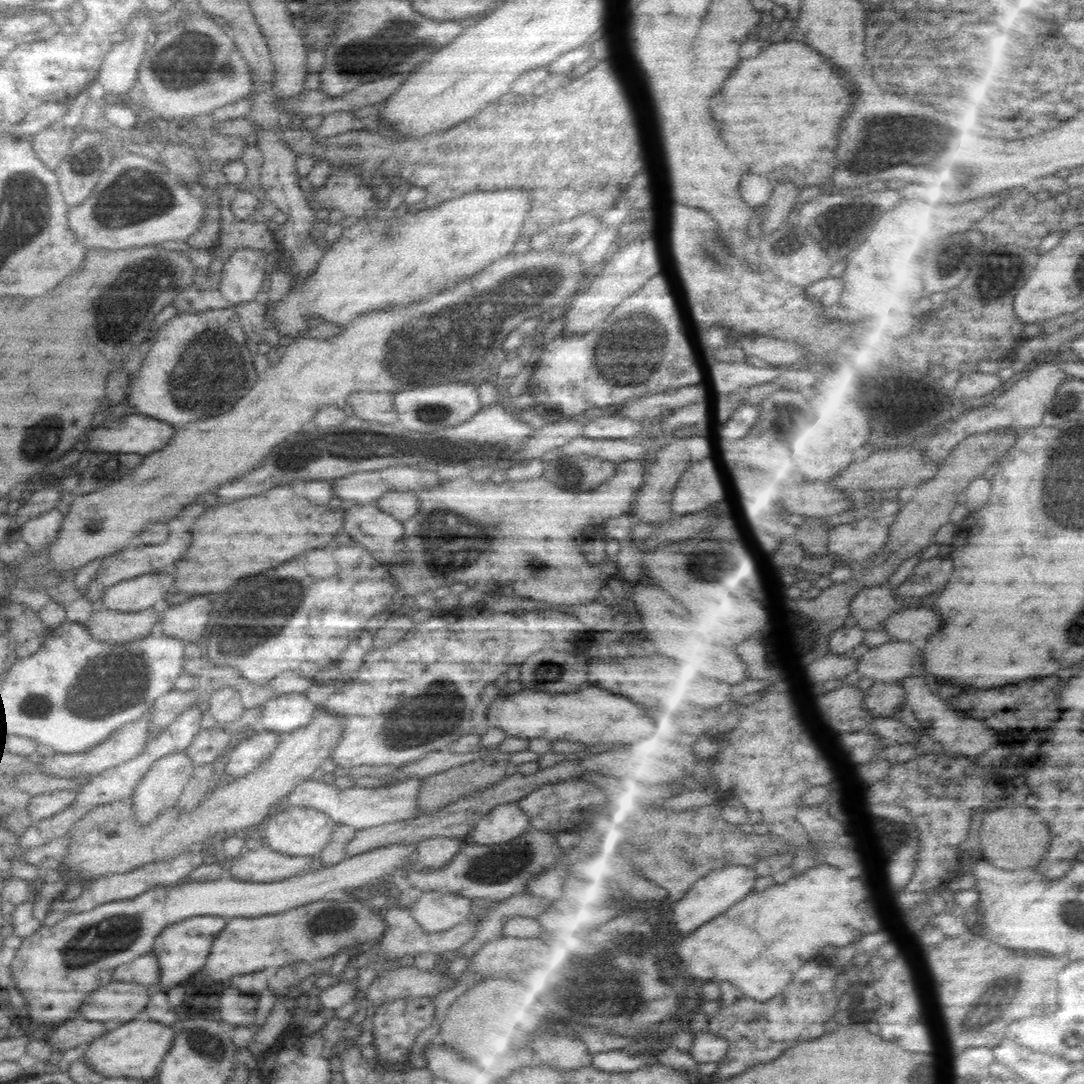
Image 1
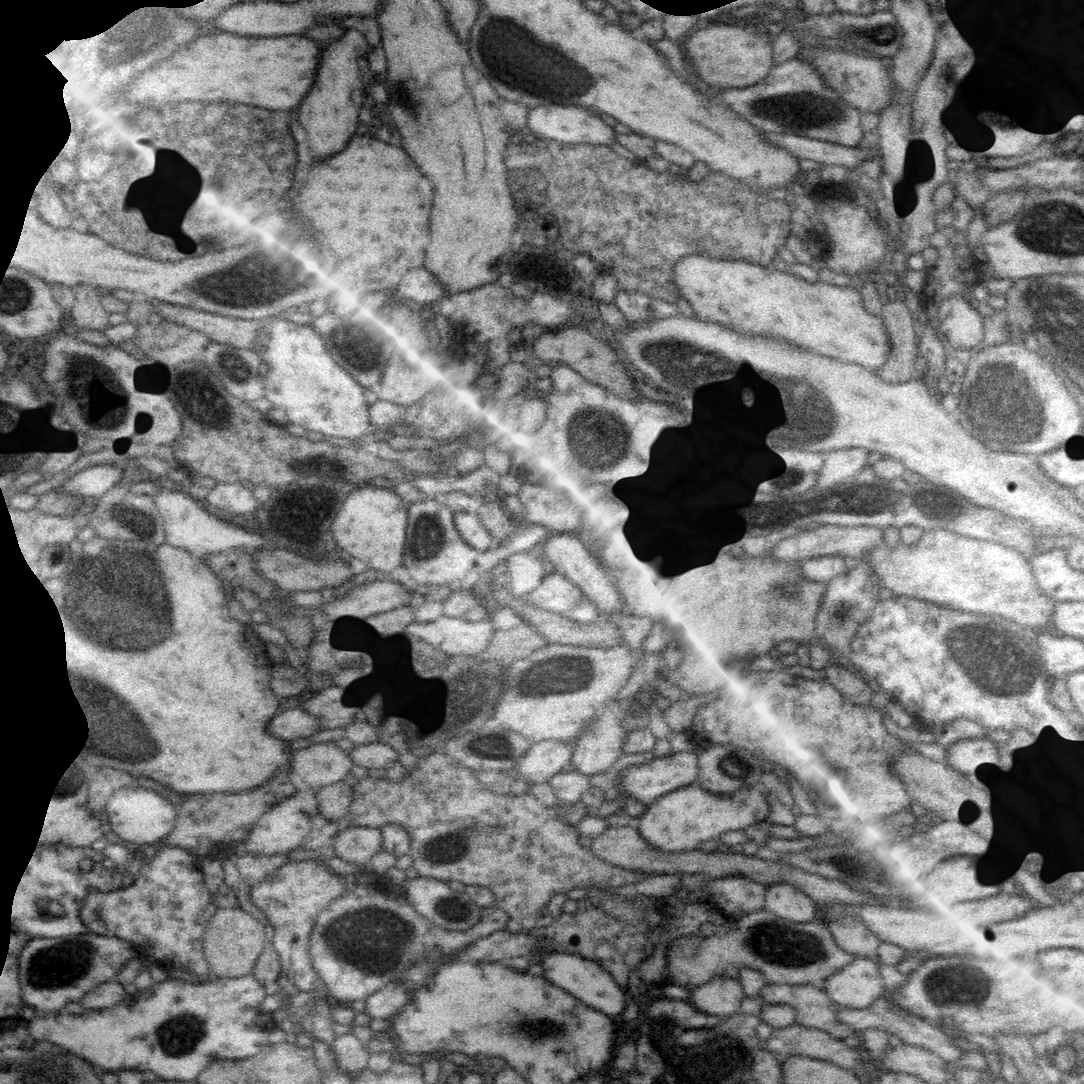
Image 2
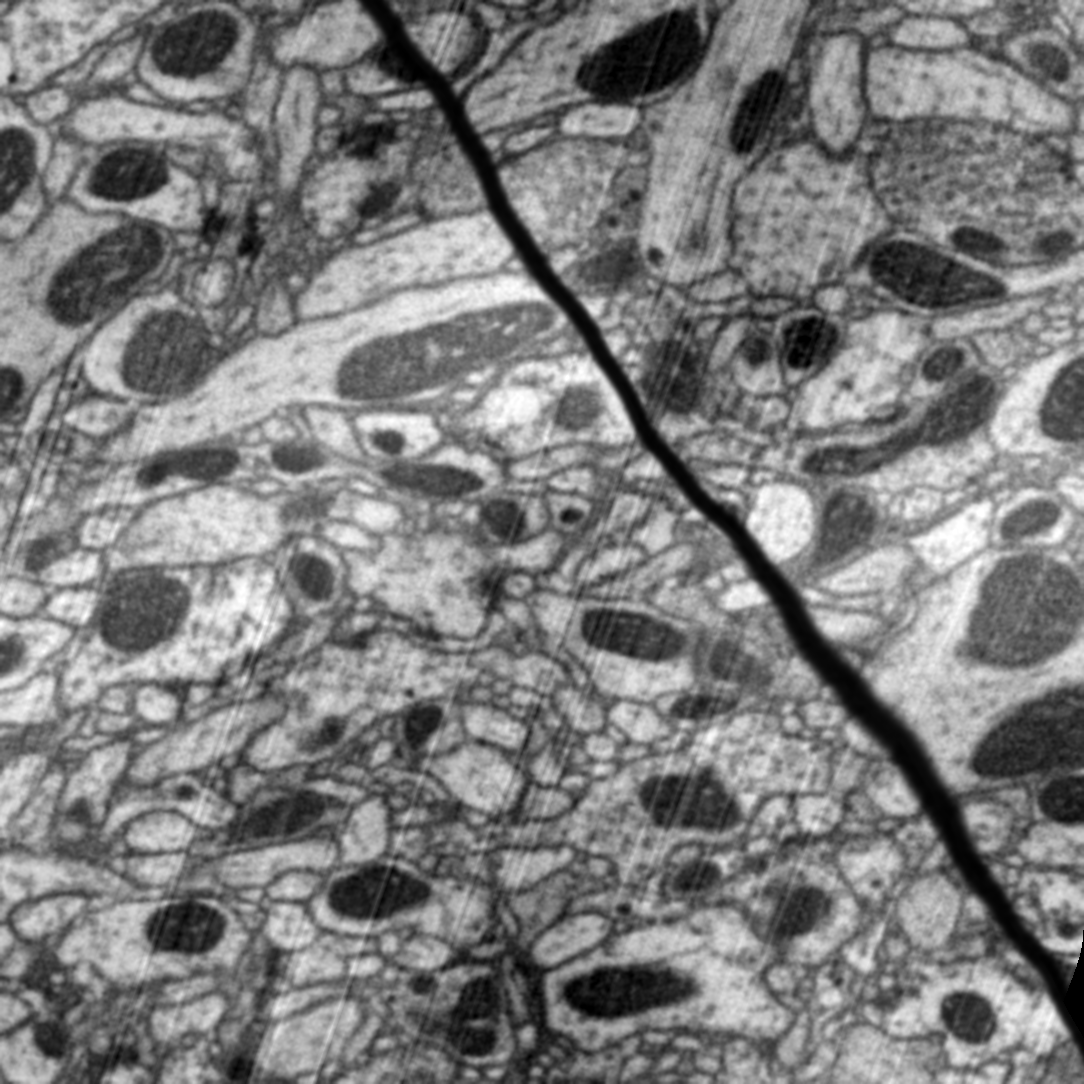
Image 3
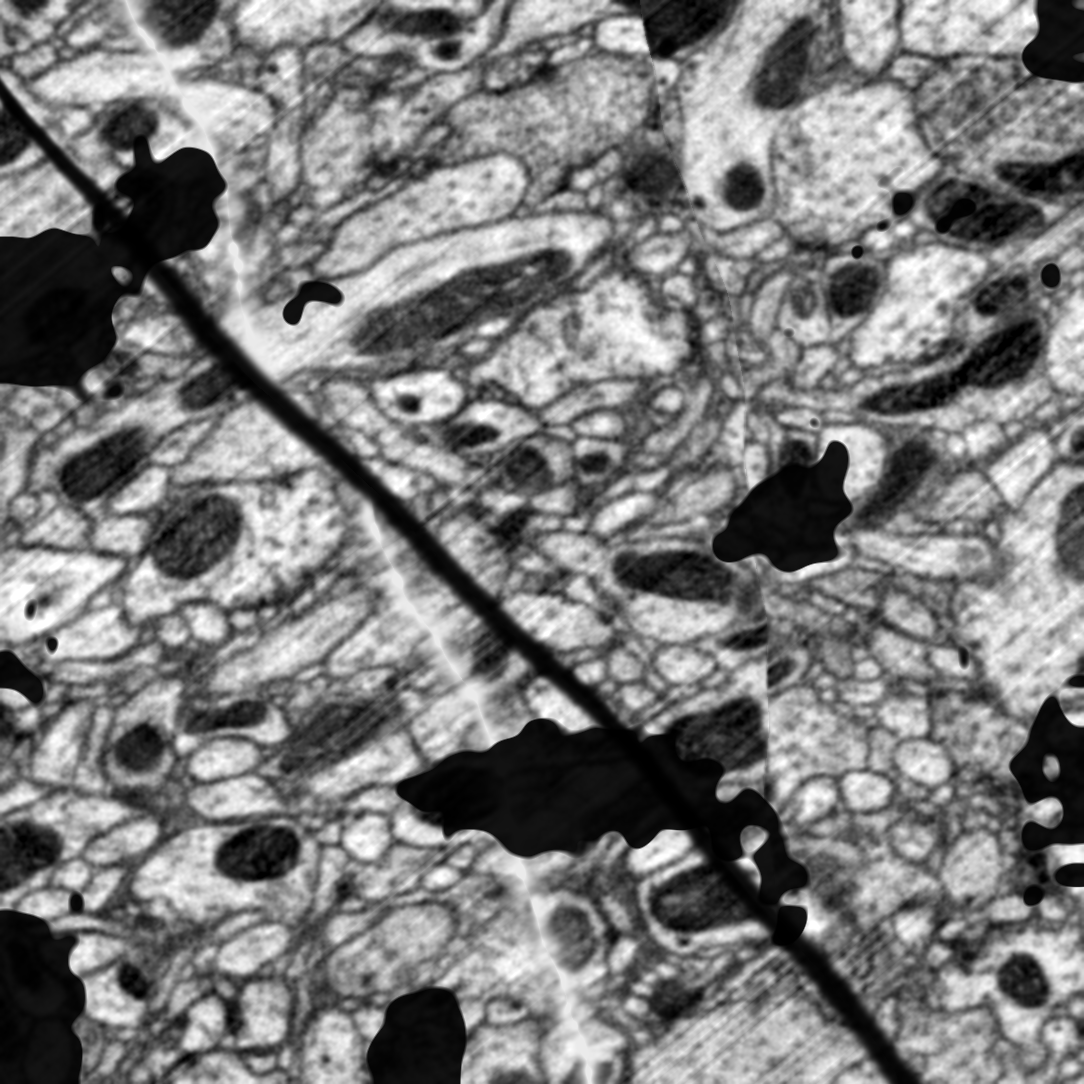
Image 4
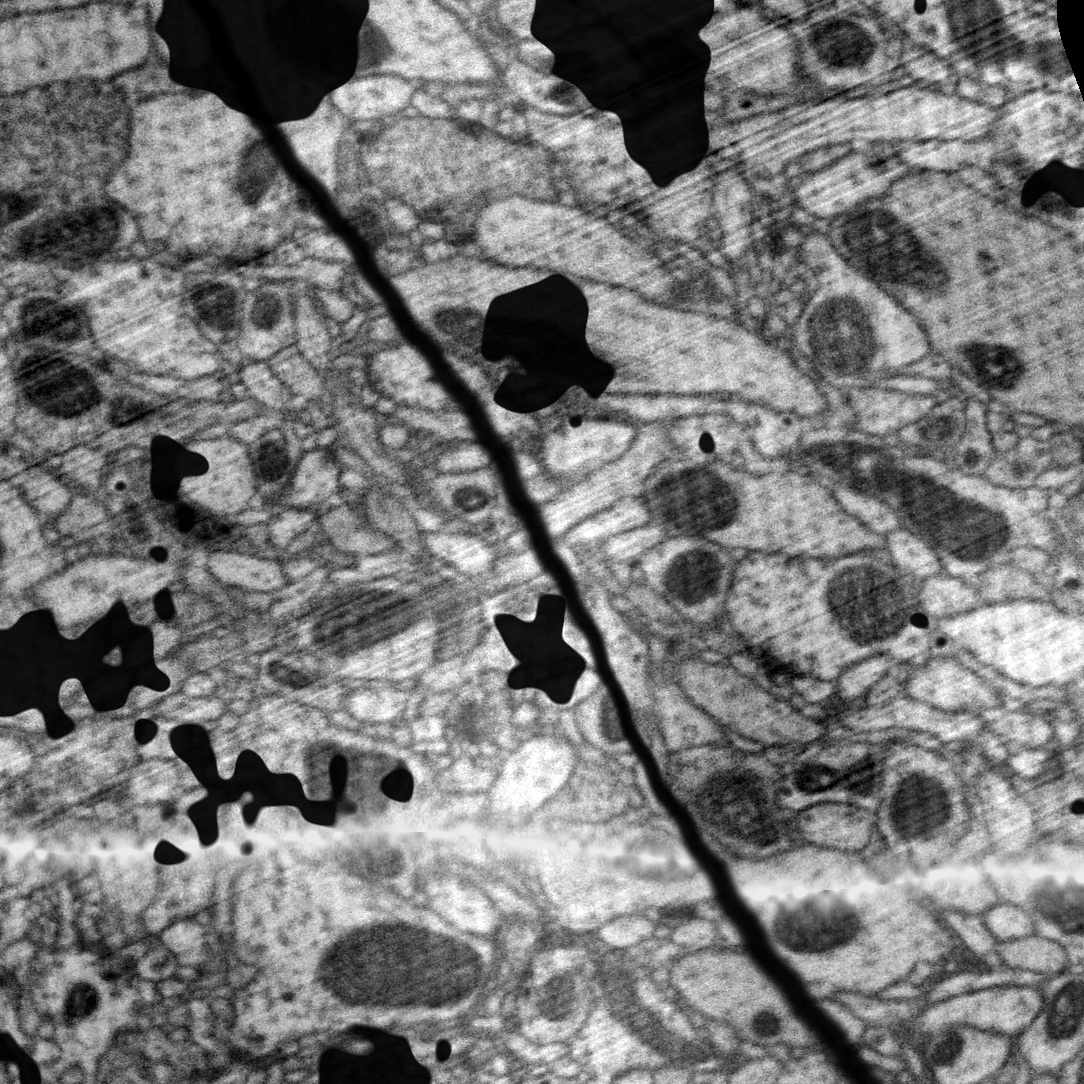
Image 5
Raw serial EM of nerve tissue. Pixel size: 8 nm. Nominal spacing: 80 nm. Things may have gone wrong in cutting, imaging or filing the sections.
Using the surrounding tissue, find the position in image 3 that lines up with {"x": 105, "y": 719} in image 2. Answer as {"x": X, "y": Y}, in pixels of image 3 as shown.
{"x": 1020, "y": 738}

